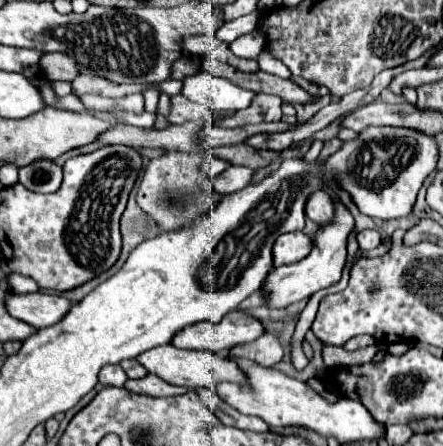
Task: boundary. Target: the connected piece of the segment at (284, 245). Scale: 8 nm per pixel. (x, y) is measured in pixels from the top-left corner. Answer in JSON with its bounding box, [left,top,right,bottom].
[273,231,313,267]

